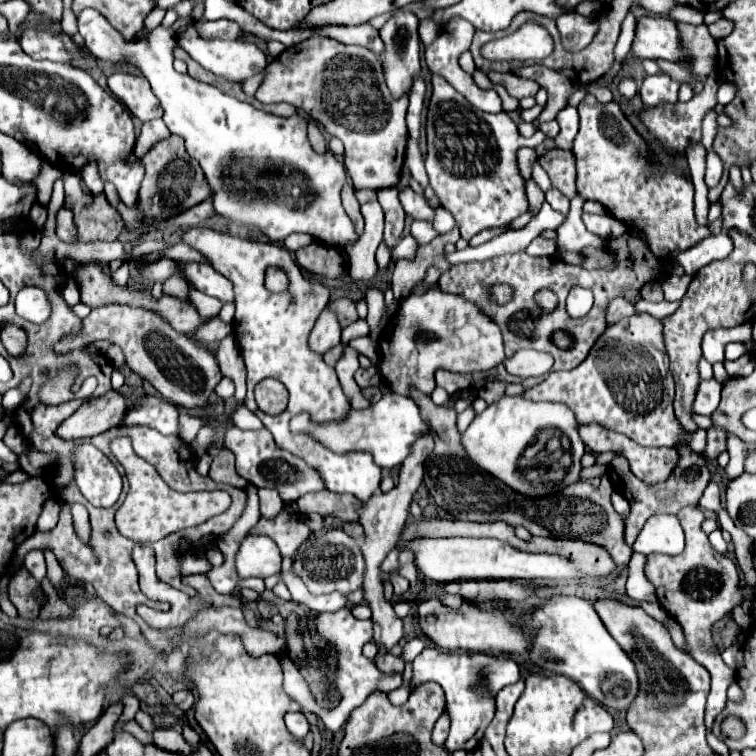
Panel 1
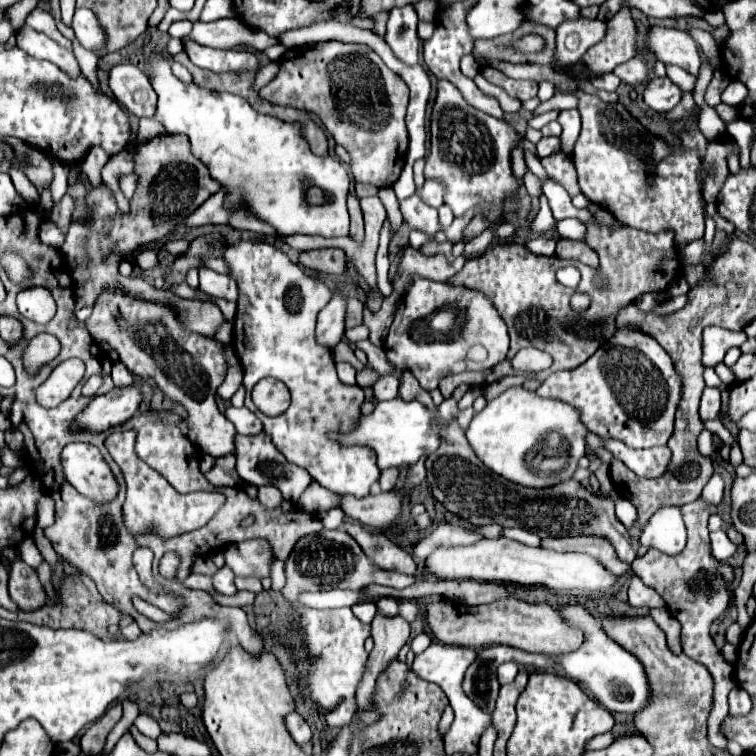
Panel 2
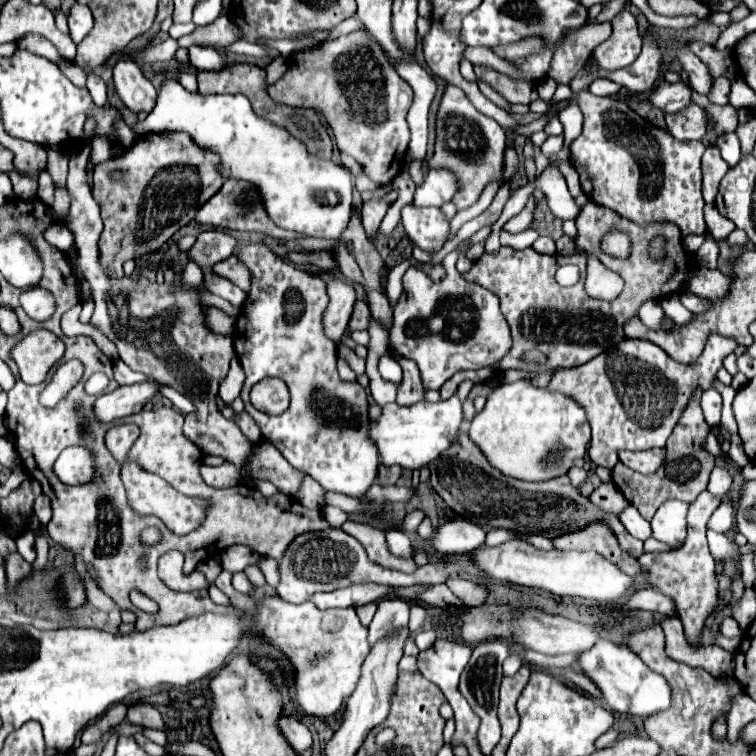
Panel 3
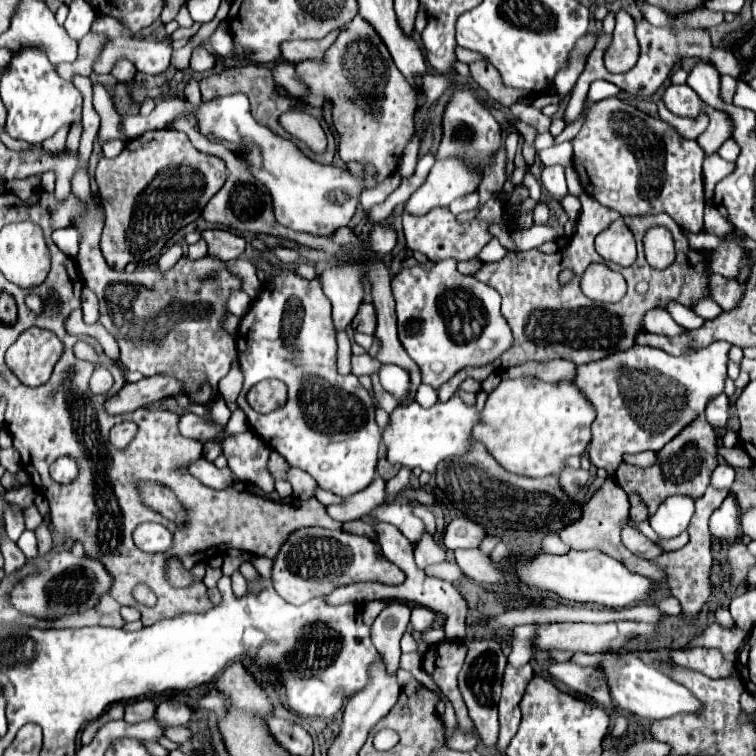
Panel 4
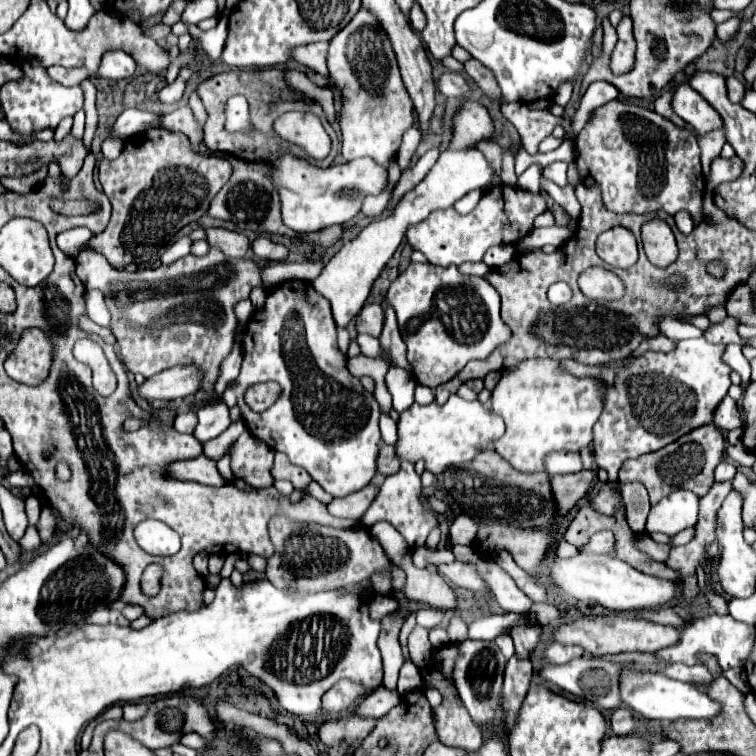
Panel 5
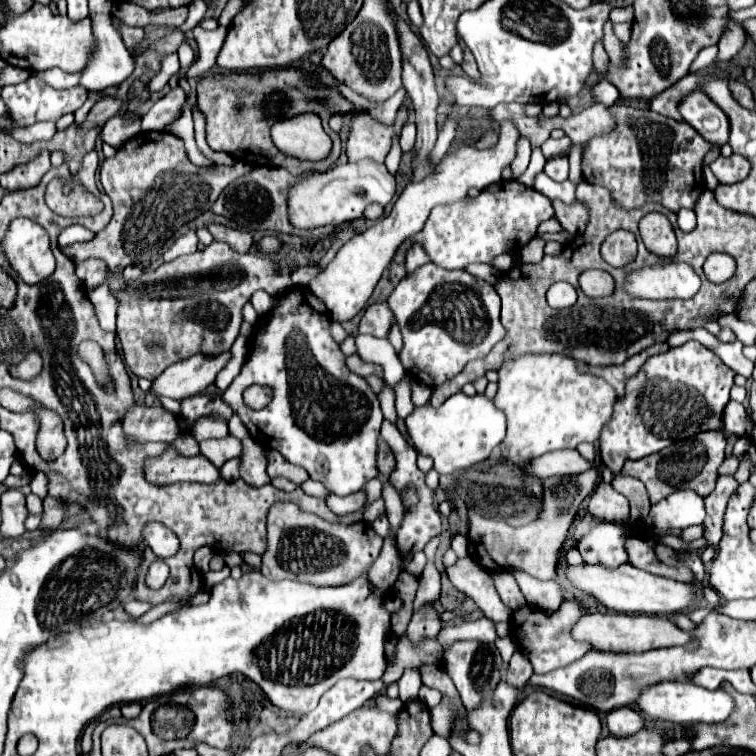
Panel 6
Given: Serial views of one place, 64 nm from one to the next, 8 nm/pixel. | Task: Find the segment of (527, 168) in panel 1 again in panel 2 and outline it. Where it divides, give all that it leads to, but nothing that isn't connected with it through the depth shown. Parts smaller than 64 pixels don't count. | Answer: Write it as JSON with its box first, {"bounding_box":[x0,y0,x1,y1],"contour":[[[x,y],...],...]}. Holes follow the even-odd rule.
{"bounding_box":[511,146,527,178],"contour":[[[519,146],[511,151],[511,168],[516,178],[523,178],[527,172],[524,150]]]}

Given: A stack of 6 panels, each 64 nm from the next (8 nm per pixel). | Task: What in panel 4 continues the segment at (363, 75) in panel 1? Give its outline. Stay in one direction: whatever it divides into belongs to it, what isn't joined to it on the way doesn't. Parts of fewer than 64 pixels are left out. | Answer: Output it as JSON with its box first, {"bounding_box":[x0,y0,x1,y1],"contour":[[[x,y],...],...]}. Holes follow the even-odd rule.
{"bounding_box":[296,16,418,180],"contour":[[[356,16],[326,50],[322,62],[300,62],[296,64],[296,72],[310,88],[306,100],[312,106],[322,106],[324,98],[332,100],[334,126],[340,136],[340,158],[344,162],[374,164],[380,180],[392,174],[398,168],[408,138],[414,134],[414,114],[418,106],[416,94],[396,68],[378,32],[362,16]]]}

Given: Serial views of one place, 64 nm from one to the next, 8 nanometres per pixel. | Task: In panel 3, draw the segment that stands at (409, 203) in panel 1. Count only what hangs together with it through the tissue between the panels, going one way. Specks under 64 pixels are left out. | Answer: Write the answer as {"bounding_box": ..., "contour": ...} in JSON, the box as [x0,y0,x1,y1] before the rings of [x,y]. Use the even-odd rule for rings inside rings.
{"bounding_box":[402,208,450,254],"contour":[[[402,208],[402,224],[410,242],[428,254],[436,254],[450,240],[450,222],[440,208]]]}

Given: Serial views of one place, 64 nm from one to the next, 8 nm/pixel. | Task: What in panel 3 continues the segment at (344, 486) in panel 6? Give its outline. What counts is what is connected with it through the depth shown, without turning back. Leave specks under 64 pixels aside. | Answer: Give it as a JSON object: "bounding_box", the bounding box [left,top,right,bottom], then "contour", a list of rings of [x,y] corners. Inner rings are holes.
{"bounding_box":[232,244,378,496],"contour":[[[250,244],[250,246],[240,248],[238,258],[250,268],[250,272],[252,272],[252,276],[254,276],[254,278],[252,278],[252,290],[248,292],[248,300],[246,300],[246,304],[242,306],[240,314],[238,314],[238,320],[236,320],[236,326],[234,326],[234,334],[232,334],[236,356],[238,356],[238,360],[240,360],[242,368],[244,368],[244,374],[246,374],[246,382],[244,382],[244,388],[242,388],[242,394],[240,394],[244,406],[246,406],[246,412],[254,418],[254,422],[258,424],[262,436],[264,436],[268,442],[272,442],[272,444],[280,450],[280,454],[282,454],[296,470],[300,470],[300,472],[304,472],[304,474],[310,474],[324,490],[340,492],[340,494],[346,494],[346,496],[362,496],[362,494],[372,486],[372,482],[374,482],[374,478],[376,478],[376,472],[378,472],[378,448],[376,448],[376,444],[372,444],[372,440],[370,440],[370,436],[368,436],[368,426],[372,426],[372,420],[370,420],[370,416],[368,416],[368,396],[366,396],[366,390],[364,390],[358,382],[346,382],[346,380],[342,380],[342,378],[338,376],[338,372],[336,372],[336,342],[332,342],[332,340],[328,340],[328,336],[324,336],[322,318],[324,318],[324,312],[326,312],[326,308],[328,308],[326,282],[324,282],[320,276],[308,274],[308,272],[300,270],[298,266],[292,266],[288,260],[274,256],[264,244]],[[270,376],[282,378],[282,380],[286,382],[286,386],[290,388],[290,406],[288,406],[288,410],[282,412],[280,416],[268,416],[268,414],[256,410],[256,408],[250,404],[250,400],[248,400],[248,392],[250,392],[250,388],[258,382],[258,378],[270,378]]]}

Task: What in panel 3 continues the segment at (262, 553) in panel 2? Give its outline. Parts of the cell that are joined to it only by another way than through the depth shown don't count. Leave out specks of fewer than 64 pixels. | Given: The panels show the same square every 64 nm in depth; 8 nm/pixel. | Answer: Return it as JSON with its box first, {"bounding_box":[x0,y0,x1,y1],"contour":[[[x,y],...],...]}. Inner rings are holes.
{"bounding_box":[222,546,260,572],"contour":[[[232,546],[222,552],[222,568],[228,572],[242,572],[248,564],[256,564],[260,554],[248,546]]]}

